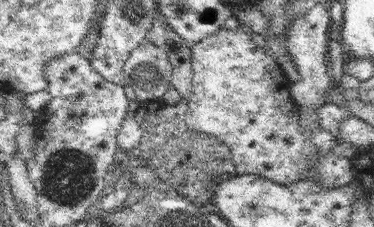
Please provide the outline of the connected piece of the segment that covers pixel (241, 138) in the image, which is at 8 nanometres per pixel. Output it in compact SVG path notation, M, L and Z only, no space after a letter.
M239 25L235 29L223 26L215 31L215 36L211 35L191 47L191 67L193 89L185 113L187 127L225 142L239 175L259 174L285 185L313 175L313 159L318 153L317 145L311 141L313 131L301 124L297 102L290 93L292 81L285 77L281 66L265 48L254 45Z

